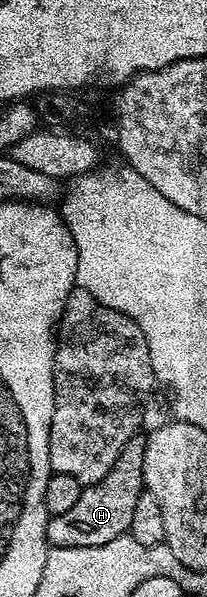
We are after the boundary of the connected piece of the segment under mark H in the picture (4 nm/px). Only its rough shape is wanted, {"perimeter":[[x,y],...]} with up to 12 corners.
{"perimeter":[[146,435],[125,442],[101,482],[47,522],[57,548],[131,531],[145,491]]}

